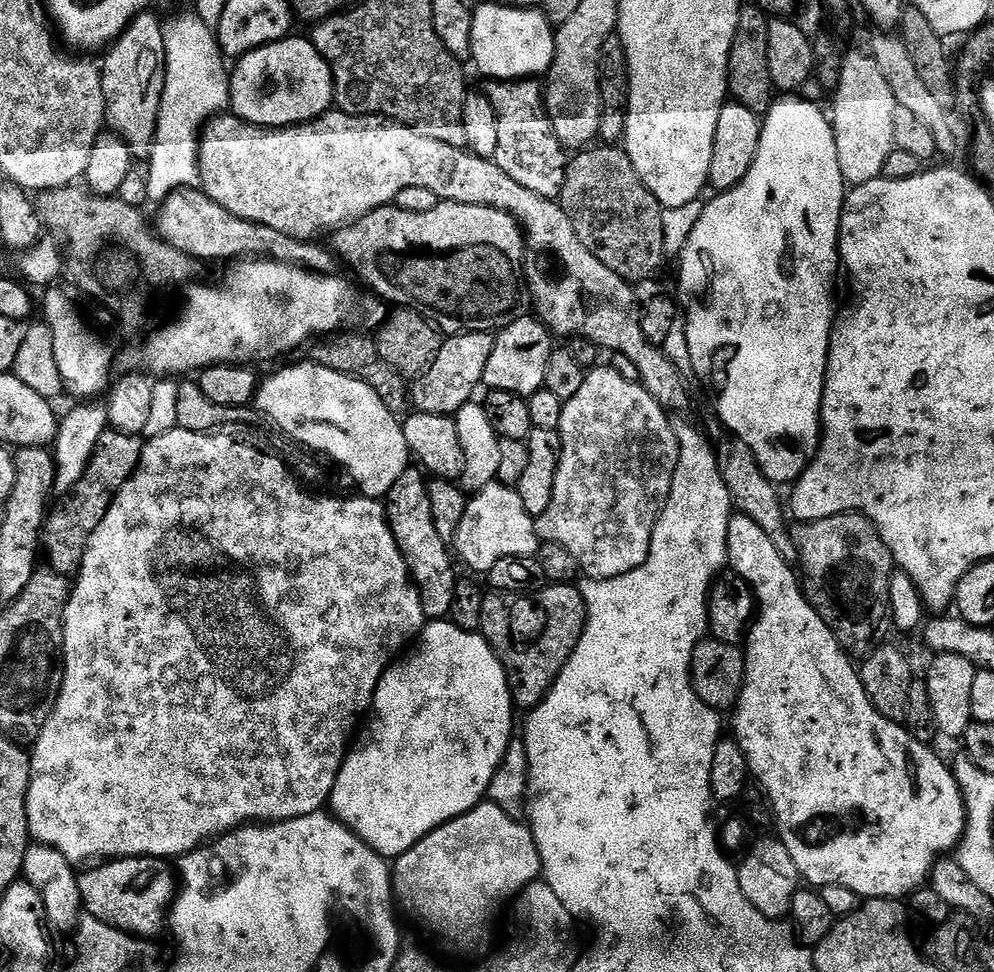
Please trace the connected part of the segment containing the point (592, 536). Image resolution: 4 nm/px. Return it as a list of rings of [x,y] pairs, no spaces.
[[[597,366],[591,369],[585,375],[578,394],[574,394],[574,398],[564,401],[559,431],[562,450],[558,462],[558,474],[554,478],[554,498],[550,498],[550,506],[546,509],[546,514],[535,517],[536,532],[543,543],[564,547],[580,563],[580,571],[587,579],[613,580],[622,574],[630,574],[630,570],[634,570],[646,562],[652,549],[654,526],[658,522],[661,510],[664,509],[665,502],[668,501],[670,486],[674,482],[674,470],[678,466],[680,457],[680,436],[672,429],[671,419],[673,420],[673,417],[649,394],[643,383],[626,382],[626,378],[622,378],[622,374],[618,374],[610,366]]]

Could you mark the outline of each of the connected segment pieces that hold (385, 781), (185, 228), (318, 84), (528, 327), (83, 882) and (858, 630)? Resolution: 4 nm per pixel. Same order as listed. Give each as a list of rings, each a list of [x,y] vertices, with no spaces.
[[[448,618],[433,620],[425,623],[424,630],[415,641],[411,652],[412,657],[408,657],[408,654],[401,655],[399,659],[389,664],[382,674],[372,699],[370,715],[367,717],[358,739],[351,745],[348,755],[344,757],[342,766],[338,770],[338,778],[334,782],[330,801],[331,815],[344,823],[355,836],[365,840],[379,856],[385,858],[395,858],[406,854],[406,850],[410,850],[419,840],[426,838],[426,834],[430,834],[436,828],[441,828],[443,824],[454,818],[466,815],[469,810],[481,803],[487,797],[490,782],[506,754],[508,745],[514,739],[513,733],[511,734],[514,705],[512,691],[508,685],[508,675],[484,636],[481,636],[479,632],[462,630]]]
[[[179,188],[177,192],[170,193],[166,199],[159,201],[154,216],[154,227],[157,236],[161,236],[167,244],[174,246],[174,250],[182,250],[191,260],[203,262],[203,260],[224,260],[223,262],[235,262],[241,258],[267,258],[277,260],[283,264],[296,264],[299,268],[309,268],[312,272],[331,273],[335,264],[338,264],[337,257],[327,247],[324,248],[320,242],[309,242],[306,240],[295,240],[286,234],[278,234],[278,230],[270,230],[261,224],[246,222],[222,210],[203,190],[195,188]]]
[[[293,34],[287,40],[262,46],[235,61],[230,72],[232,86],[231,111],[240,120],[256,124],[260,128],[291,128],[293,124],[310,124],[333,107],[336,91],[332,85],[332,68],[322,54],[312,45],[311,39],[304,40]]]
[[[525,314],[510,322],[510,326],[501,328],[495,337],[494,350],[490,350],[490,362],[486,362],[483,387],[488,390],[506,390],[525,398],[533,396],[544,387],[546,362],[550,362],[554,347],[553,333],[535,315]]]
[[[126,856],[85,867],[78,876],[83,911],[123,932],[131,932],[132,935],[141,938],[156,938],[152,936],[158,935],[162,930],[165,931],[168,913],[178,891],[178,880],[174,875],[173,865],[171,868],[168,864],[171,863],[167,859],[155,856]]]
[[[843,512],[821,520],[793,523],[790,531],[796,547],[798,572],[802,577],[804,594],[818,610],[822,622],[830,626],[840,647],[853,658],[866,658],[885,647],[887,640],[884,639],[887,638],[888,631],[891,633],[894,628],[890,610],[890,578],[894,565],[890,550],[886,542],[882,542],[872,521],[866,519],[861,512]]]

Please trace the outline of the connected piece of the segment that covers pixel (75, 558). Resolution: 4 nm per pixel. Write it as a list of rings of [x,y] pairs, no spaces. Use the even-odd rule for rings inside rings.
[[[115,430],[104,432],[102,438],[98,438],[94,454],[86,466],[86,474],[82,474],[81,480],[69,493],[55,501],[54,507],[44,517],[40,543],[43,559],[48,559],[45,560],[47,567],[67,578],[75,577],[79,572],[86,546],[94,530],[98,530],[98,522],[106,518],[106,510],[110,510],[112,499],[139,468],[145,443],[143,435],[135,436]]]

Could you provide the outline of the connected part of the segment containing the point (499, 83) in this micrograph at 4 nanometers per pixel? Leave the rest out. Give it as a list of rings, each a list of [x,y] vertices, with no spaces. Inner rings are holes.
[[[536,78],[527,80],[494,80],[487,81],[486,94],[490,98],[490,106],[494,106],[494,114],[498,114],[498,150],[495,161],[505,174],[510,174],[514,182],[526,186],[534,194],[542,194],[542,198],[559,201],[562,186],[568,169],[569,153],[558,142],[558,134],[554,134],[552,119],[544,105],[544,90],[541,81]]]

